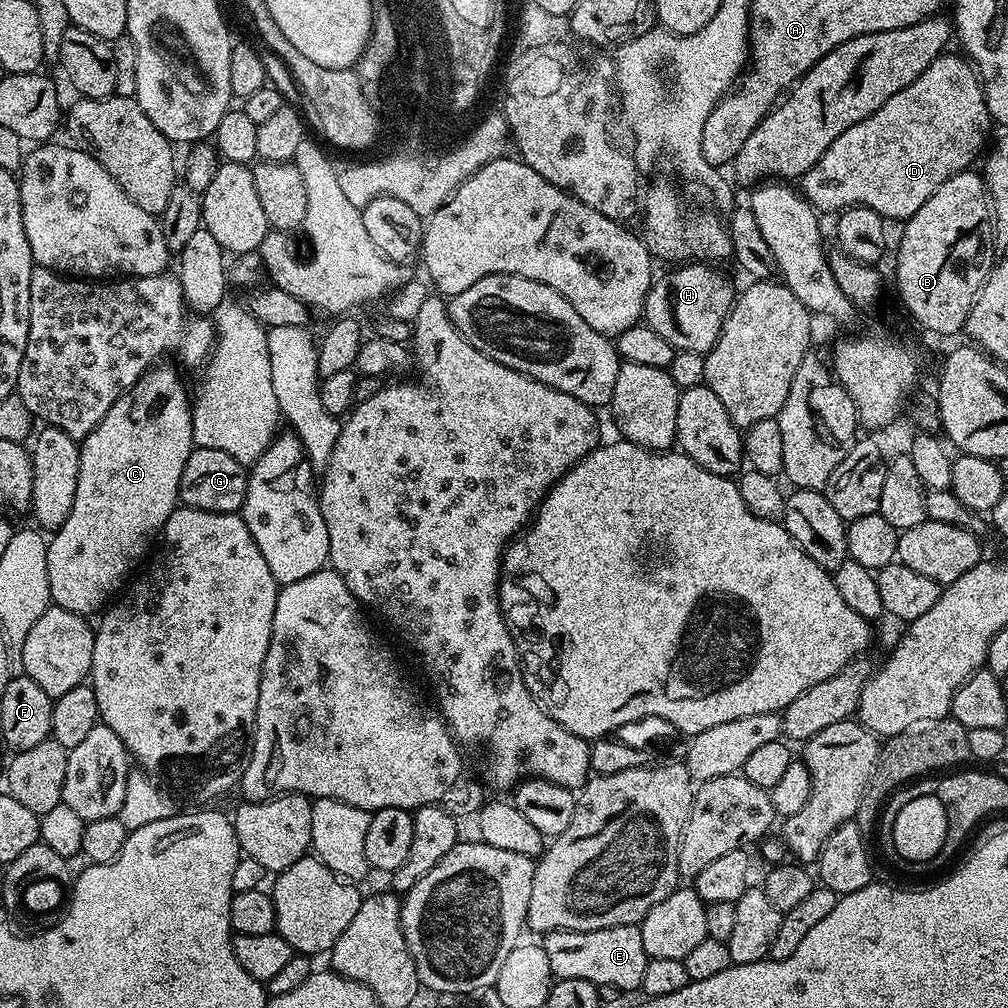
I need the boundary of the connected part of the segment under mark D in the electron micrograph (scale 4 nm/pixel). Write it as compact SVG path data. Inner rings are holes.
M941 54L910 82L894 98L882 102L870 118L862 118L846 134L838 134L834 142L830 142L830 150L810 166L810 170L798 181L799 191L812 207L821 213L839 214L846 208L872 208L885 221L900 220L906 222L954 174L969 171L980 151L985 151L989 143L988 131L994 128L992 115L988 113L985 85L978 75L977 69L963 55L948 56Z

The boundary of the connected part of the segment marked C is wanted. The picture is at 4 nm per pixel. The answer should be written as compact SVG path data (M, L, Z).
M157 363L149 368L148 371L143 372L138 378L138 382L134 382L134 386L130 386L116 399L114 406L110 406L110 410L106 410L106 418L102 418L102 422L98 422L98 426L94 426L94 430L90 430L90 434L80 444L78 490L74 494L74 506L70 506L70 514L66 518L66 522L62 522L62 526L55 529L53 536L56 537L51 537L48 540L50 594L52 595L52 604L57 608L65 608L83 617L87 617L89 615L88 612L97 611L96 613L99 613L121 591L120 583L123 582L124 575L143 558L144 551L152 544L152 539L154 539L154 544L157 537L161 535L166 518L170 518L172 511L178 507L182 470L186 466L186 458L190 458L194 447L192 440L193 405L190 403L190 392L188 394L187 390L184 389L183 378L170 365L164 363Z

